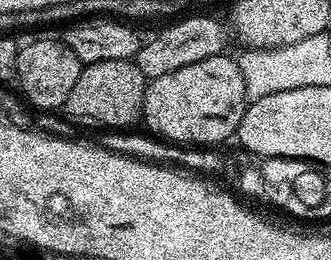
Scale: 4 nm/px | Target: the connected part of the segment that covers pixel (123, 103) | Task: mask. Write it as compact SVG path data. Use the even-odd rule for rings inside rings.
M108 60L82 67L71 94L67 94L63 112L70 121L86 120L98 130L129 130L143 116L145 76L133 60Z

